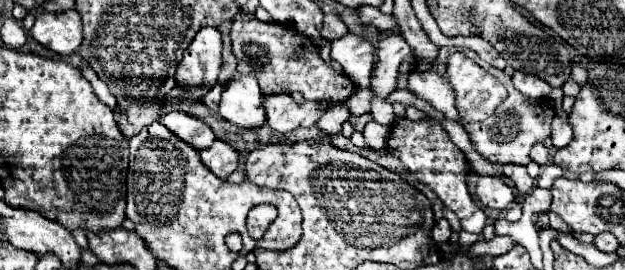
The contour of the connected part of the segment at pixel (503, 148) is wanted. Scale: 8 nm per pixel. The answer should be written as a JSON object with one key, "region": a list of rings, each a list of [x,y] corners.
{"region":[[[464,48],[462,52],[466,52],[472,60],[476,60],[478,64],[482,64],[488,72],[492,72],[502,84],[504,88],[508,90],[508,98],[504,100],[504,104],[498,106],[498,110],[494,112],[494,116],[490,116],[486,122],[472,122],[470,126],[464,126],[468,130],[468,136],[476,148],[476,152],[480,156],[484,156],[486,160],[490,162],[496,162],[496,164],[522,164],[526,166],[530,162],[530,148],[532,144],[536,142],[542,142],[546,136],[550,136],[550,122],[554,118],[554,110],[552,110],[552,104],[550,100],[542,98],[542,100],[530,100],[530,98],[524,98],[512,84],[512,78],[508,74],[504,74],[502,70],[498,68],[492,68],[488,64],[484,64],[476,52]]]}

